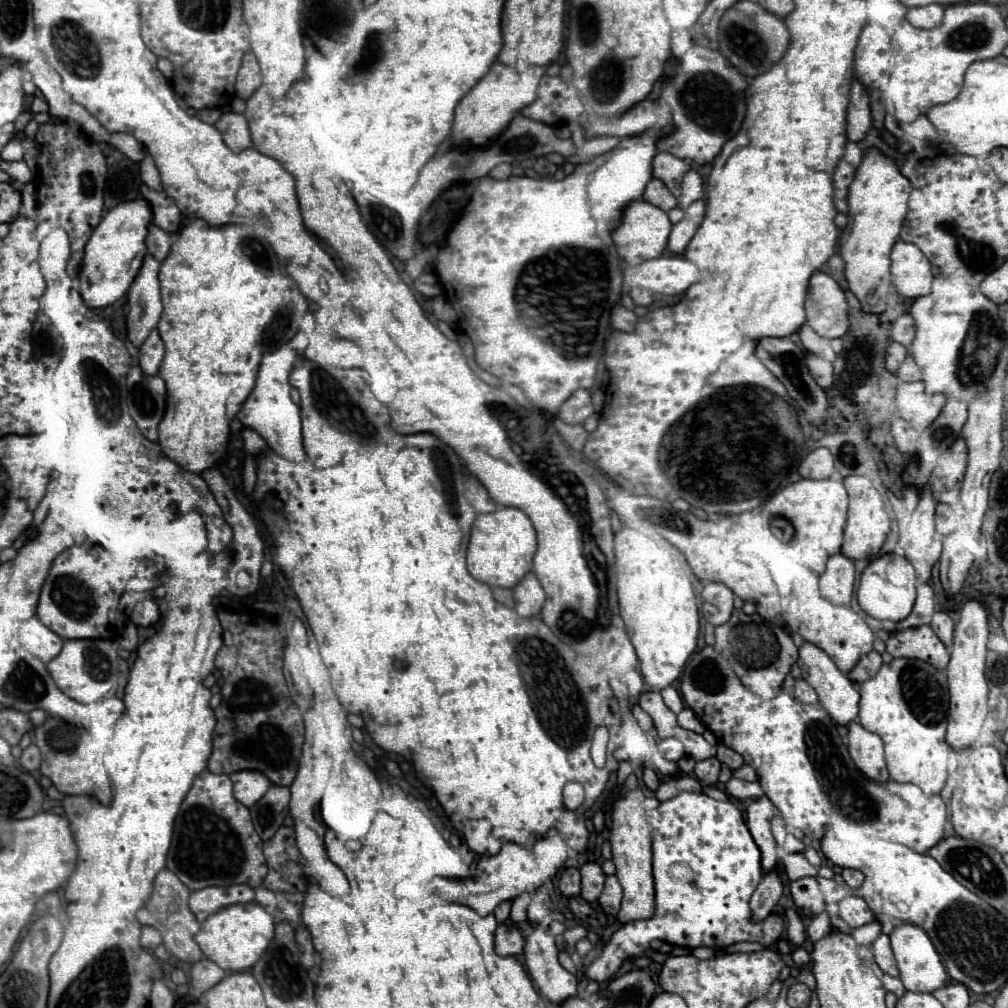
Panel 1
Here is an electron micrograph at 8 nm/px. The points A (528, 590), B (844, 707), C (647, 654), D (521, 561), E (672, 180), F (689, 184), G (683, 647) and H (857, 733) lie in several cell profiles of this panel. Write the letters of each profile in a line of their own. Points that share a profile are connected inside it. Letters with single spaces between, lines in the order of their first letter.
A
B
C G
D
E
F
H

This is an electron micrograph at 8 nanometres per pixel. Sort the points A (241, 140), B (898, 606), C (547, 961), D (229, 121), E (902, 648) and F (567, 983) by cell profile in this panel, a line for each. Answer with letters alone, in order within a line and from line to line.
A D
B
C F
E

